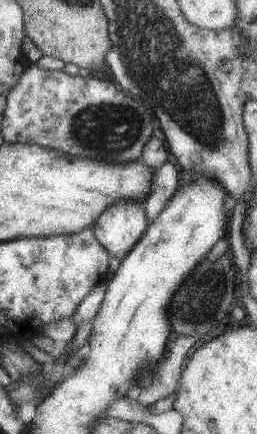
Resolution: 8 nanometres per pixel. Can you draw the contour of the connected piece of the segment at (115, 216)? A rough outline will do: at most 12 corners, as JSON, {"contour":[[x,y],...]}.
{"contour":[[121,200],[90,228],[120,261],[149,226],[144,207]]}

